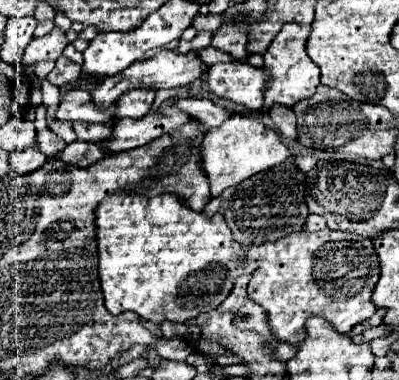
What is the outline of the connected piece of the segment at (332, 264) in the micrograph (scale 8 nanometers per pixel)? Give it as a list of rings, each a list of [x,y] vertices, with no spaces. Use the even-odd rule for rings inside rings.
[[[324,228],[318,232],[302,230],[302,232],[292,232],[276,242],[260,244],[250,254],[258,260],[258,268],[252,274],[252,280],[248,284],[248,298],[264,308],[268,316],[270,332],[274,334],[274,338],[282,342],[298,346],[306,336],[304,322],[310,316],[324,318],[334,326],[336,332],[348,336],[356,324],[372,318],[376,312],[376,306],[372,304],[370,296],[380,278],[380,266],[378,266],[378,256],[372,242],[366,248],[362,246],[358,236],[352,236],[346,232],[336,232],[330,228]]]

